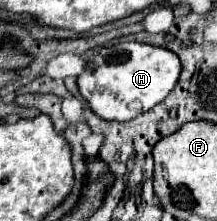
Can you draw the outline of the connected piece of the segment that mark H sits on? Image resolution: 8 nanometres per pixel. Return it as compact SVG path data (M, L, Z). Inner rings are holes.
M119 42L97 50L87 60L87 70L77 78L81 96L103 120L131 120L157 106L179 82L181 60L175 52L143 42Z

